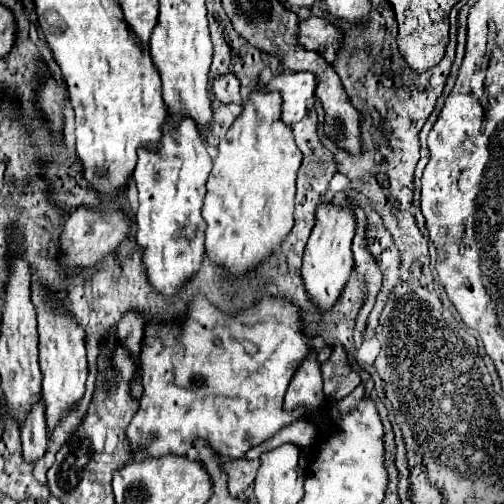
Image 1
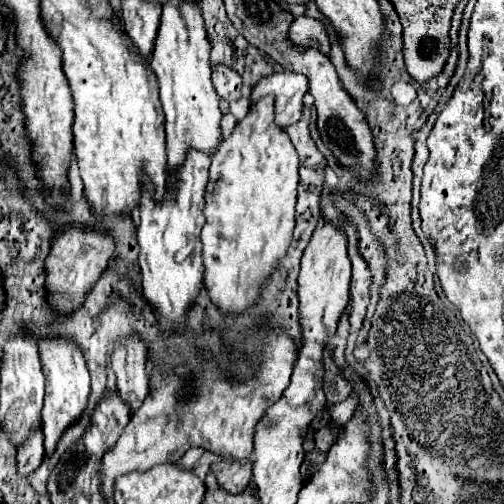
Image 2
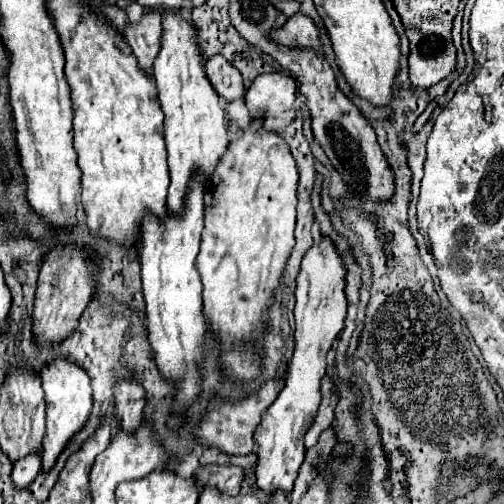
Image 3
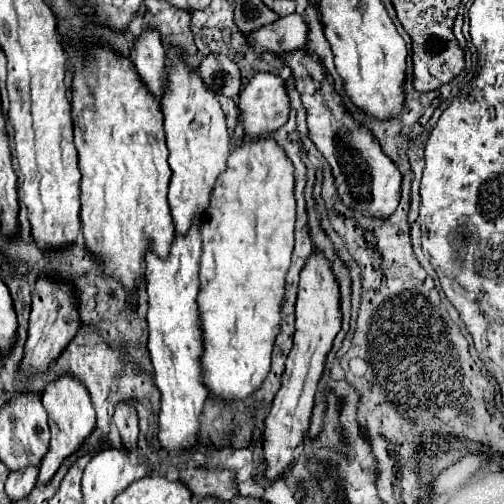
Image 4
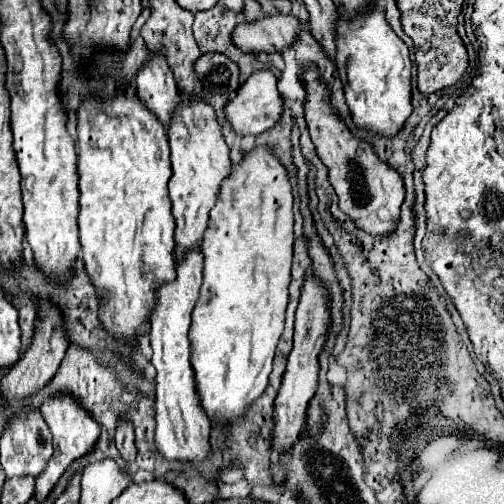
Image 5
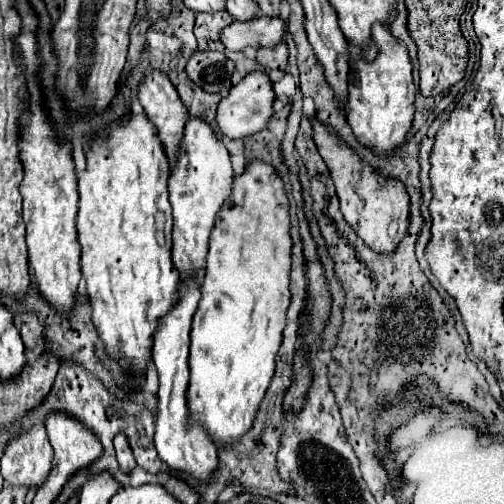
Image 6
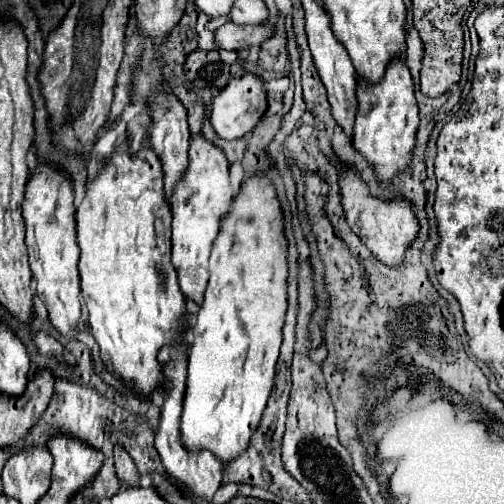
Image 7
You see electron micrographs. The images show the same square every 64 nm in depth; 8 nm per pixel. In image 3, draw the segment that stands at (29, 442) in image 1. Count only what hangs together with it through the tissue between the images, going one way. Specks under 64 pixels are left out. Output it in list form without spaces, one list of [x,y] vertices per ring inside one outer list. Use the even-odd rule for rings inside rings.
[[[28,456],[28,460],[20,460],[20,464],[14,464],[12,470],[12,486],[16,490],[26,490],[38,476],[38,472],[42,470],[42,462],[40,456]]]

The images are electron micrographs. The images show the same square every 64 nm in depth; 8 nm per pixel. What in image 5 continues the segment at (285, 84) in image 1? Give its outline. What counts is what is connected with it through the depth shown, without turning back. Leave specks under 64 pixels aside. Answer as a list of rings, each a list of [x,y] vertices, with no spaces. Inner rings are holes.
[[[258,70],[258,72],[250,74],[248,80],[238,86],[234,96],[224,106],[224,116],[230,124],[230,128],[238,136],[246,136],[246,134],[258,136],[258,134],[270,130],[276,124],[280,112],[282,112],[282,98],[276,88],[276,76],[272,70]]]

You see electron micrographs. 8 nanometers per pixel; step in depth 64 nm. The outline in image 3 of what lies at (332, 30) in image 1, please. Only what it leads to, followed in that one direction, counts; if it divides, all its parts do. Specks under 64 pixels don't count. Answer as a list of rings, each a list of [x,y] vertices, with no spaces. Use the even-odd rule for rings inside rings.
[[[302,14],[290,16],[282,28],[268,32],[268,38],[274,44],[286,46],[286,48],[312,48],[312,46],[318,48],[320,46],[318,30],[314,22]]]

